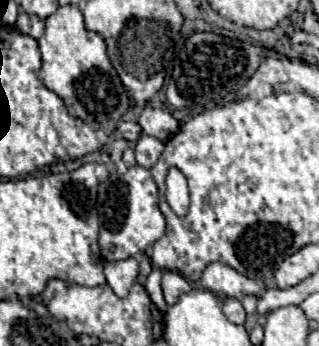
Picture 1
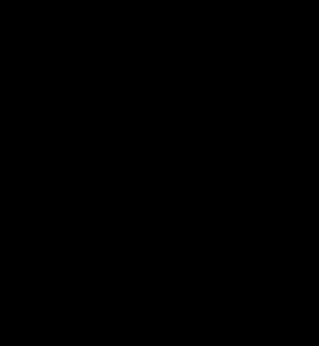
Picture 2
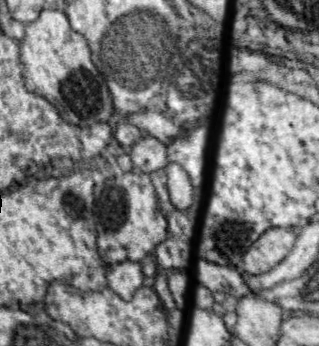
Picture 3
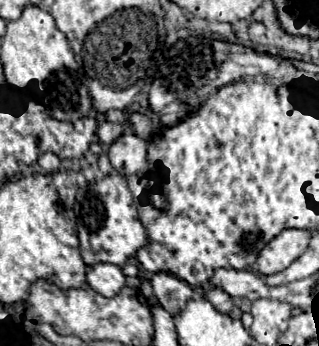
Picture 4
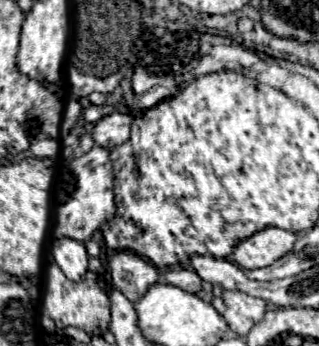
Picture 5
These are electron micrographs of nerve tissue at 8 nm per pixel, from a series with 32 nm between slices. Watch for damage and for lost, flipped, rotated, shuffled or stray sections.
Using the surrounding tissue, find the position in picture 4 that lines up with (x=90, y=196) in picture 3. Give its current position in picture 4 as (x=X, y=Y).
(x=74, y=199)

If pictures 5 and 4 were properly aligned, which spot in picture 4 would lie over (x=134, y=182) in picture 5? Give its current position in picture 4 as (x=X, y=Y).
(x=157, y=210)

